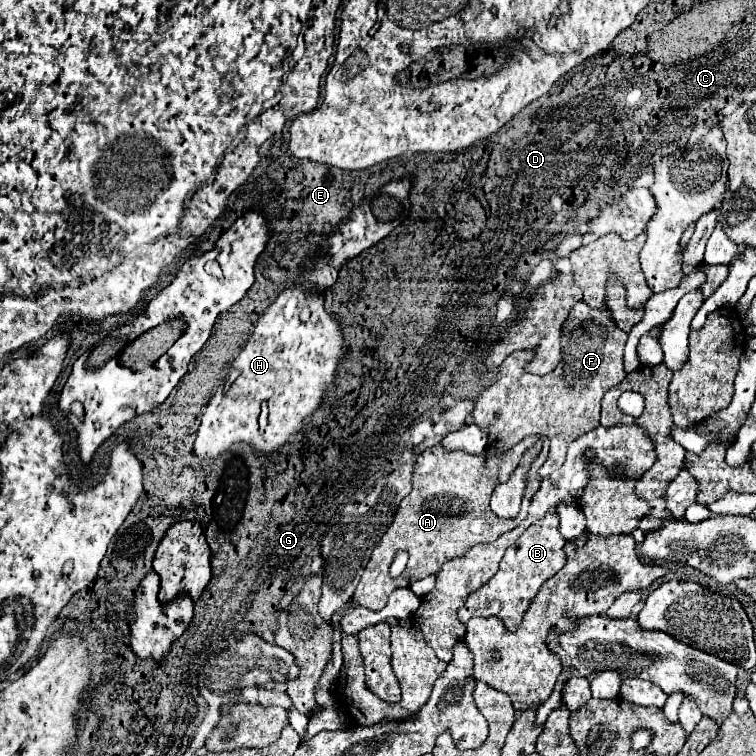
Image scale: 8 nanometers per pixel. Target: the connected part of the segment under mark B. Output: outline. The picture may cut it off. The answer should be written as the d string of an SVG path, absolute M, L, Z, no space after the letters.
M553 509L543 519L535 521L517 539L517 543L507 549L503 561L499 563L499 571L481 589L477 589L475 593L471 593L471 597L467 597L463 609L459 609L457 613L459 623L465 625L471 617L497 617L499 621L503 621L507 631L513 631L515 627L519 627L525 615L525 609L529 609L541 585L549 577L553 577L559 569L563 569L567 561L565 551L563 551L565 543L567 541L559 533L559 515Z

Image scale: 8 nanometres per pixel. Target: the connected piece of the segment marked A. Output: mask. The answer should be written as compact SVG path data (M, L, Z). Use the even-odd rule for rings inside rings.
M533 435L513 445L503 455L495 453L495 449L485 449L485 453L479 453L479 455L471 455L461 449L449 451L449 449L443 449L441 443L435 445L433 449L419 453L413 467L413 489L401 501L391 527L387 527L381 541L375 545L371 559L363 571L363 577L355 589L353 601L371 611L381 611L387 605L387 597L391 595L391 591L399 587L407 587L419 579L425 579L437 573L437 569L441 569L445 561L463 555L473 545L491 543L505 531L511 531L513 527L517 527L527 517L527 507L530 506L533 495L541 485L539 469L547 459L547 451L549 451L549 439ZM537 439L543 439L543 451L533 461L528 473L520 512L514 519L501 519L489 509L493 487L498 482L509 479L511 471L515 469L517 461L523 457L525 449L529 449ZM399 549L409 553L409 563L397 579L391 579L389 563L393 561L393 555Z

